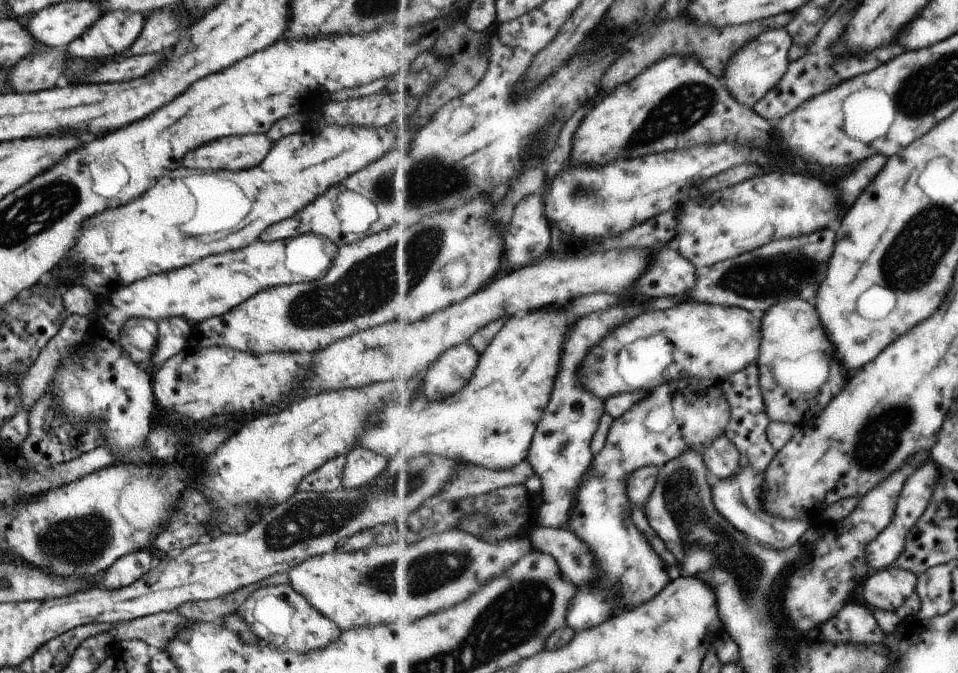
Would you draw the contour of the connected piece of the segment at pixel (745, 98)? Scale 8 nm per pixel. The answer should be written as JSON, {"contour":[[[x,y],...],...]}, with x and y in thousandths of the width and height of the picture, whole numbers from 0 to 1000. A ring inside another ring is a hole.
{"contour":[[[820,42],[803,43],[795,48],[790,59],[784,59],[777,65],[761,89],[761,98],[756,101],[756,123],[763,143],[771,149],[778,158],[786,158],[792,152],[801,137],[805,137],[809,128],[813,128],[824,104],[824,74],[829,62]]]}

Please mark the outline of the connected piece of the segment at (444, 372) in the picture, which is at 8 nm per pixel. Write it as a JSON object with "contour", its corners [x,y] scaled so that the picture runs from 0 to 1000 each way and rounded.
{"contour":[[[491,511],[470,517],[446,548],[439,585],[449,596],[477,585],[494,562],[501,532],[502,526]]]}

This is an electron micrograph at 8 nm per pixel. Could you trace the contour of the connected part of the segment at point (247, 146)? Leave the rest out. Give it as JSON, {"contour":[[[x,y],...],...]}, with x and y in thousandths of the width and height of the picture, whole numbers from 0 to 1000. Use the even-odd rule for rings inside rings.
{"contour":[[[275,199],[231,205],[197,226],[189,244],[201,253],[253,254],[270,244],[282,218]]]}

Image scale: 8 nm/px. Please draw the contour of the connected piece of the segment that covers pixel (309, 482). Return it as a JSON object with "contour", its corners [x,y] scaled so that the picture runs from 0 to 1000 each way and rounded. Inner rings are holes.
{"contour":[[[348,679],[338,686],[331,698],[327,698],[320,710],[311,716],[314,722],[310,728],[337,731],[354,727],[360,685],[359,679]]]}

